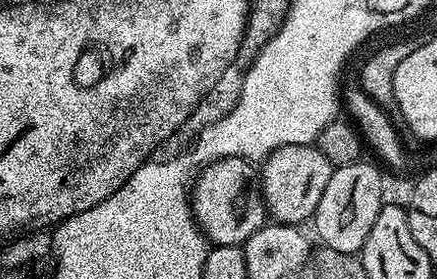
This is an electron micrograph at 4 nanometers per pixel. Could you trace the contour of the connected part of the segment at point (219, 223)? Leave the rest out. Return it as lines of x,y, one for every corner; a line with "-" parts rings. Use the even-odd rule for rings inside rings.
221,157
198,172
191,190
191,204
202,230
213,245
241,245
267,223
259,173
252,167
243,157

